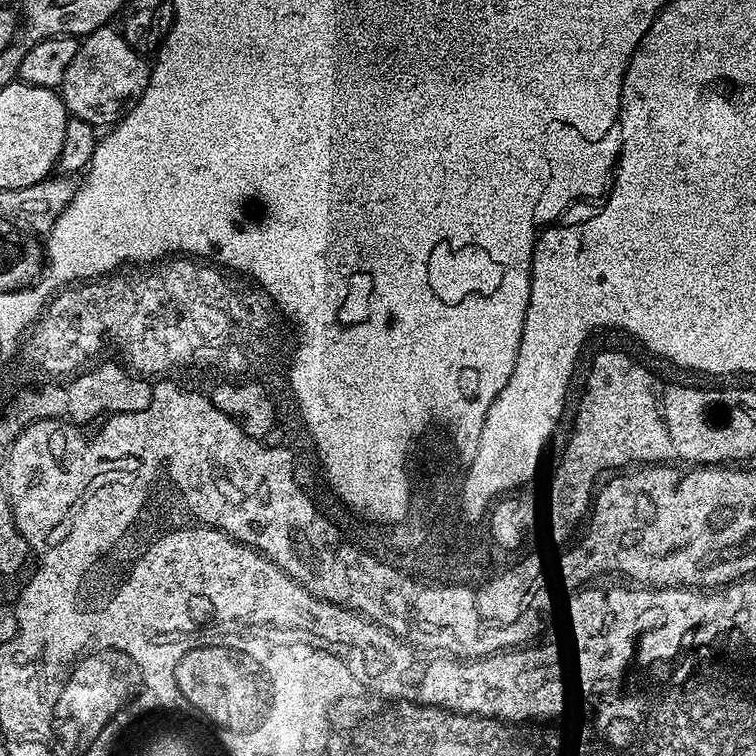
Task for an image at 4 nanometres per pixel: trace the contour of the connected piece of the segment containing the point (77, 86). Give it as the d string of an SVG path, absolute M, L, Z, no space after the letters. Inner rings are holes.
M105 26L94 30L88 36L83 37L78 43L78 54L70 61L70 67L66 69L66 78L60 83L59 93L64 100L64 105L69 117L81 119L93 126L111 126L120 119L122 113L146 90L148 79L152 73L149 61L141 53L133 50L130 45L120 37L115 27Z

